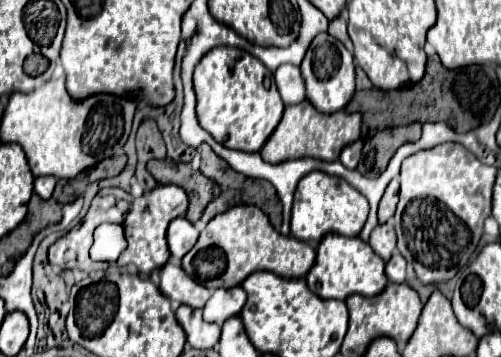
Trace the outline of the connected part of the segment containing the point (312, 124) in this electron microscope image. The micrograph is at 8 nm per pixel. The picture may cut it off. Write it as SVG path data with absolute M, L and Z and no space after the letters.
M307 101L297 105L287 105L283 111L283 119L277 125L277 131L267 139L265 147L259 151L263 161L281 163L289 159L313 157L321 161L337 161L343 147L355 143L361 137L361 115L337 111L333 115L321 115Z

